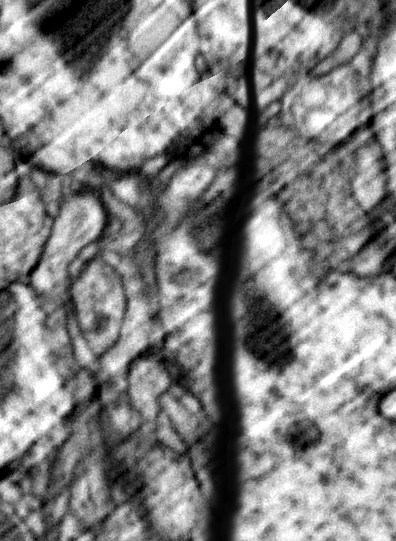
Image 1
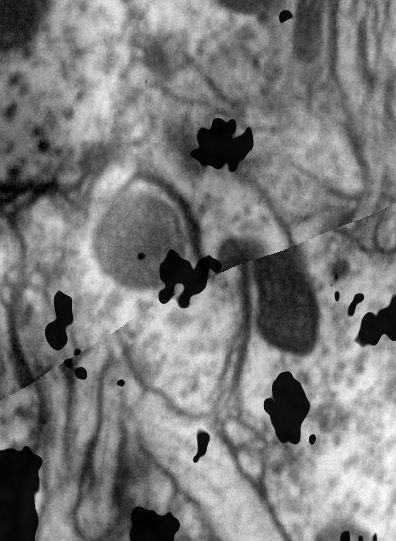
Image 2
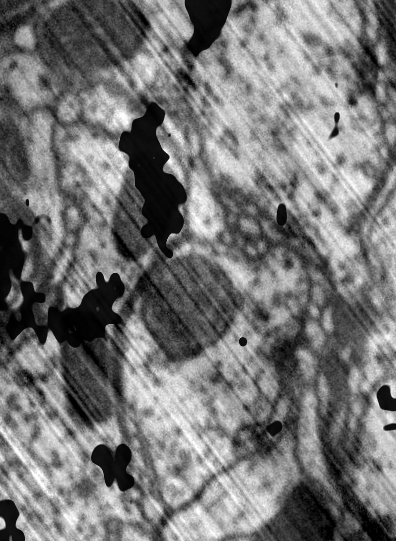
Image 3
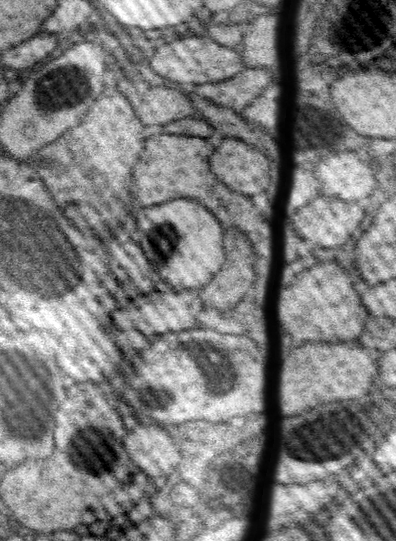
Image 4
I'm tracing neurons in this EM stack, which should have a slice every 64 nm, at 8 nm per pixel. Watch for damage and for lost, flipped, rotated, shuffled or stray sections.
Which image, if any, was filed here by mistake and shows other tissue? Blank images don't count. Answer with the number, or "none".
4

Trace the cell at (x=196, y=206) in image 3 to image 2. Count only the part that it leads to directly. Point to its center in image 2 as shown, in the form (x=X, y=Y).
(x=116, y=175)

